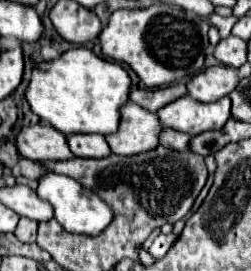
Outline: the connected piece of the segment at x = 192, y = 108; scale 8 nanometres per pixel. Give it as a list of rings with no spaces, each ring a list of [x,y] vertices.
[[[185,95],[185,99],[177,99],[169,103],[169,107],[161,107],[157,117],[163,127],[171,127],[193,137],[209,129],[221,129],[231,117],[231,99],[221,97],[213,103],[201,103]]]

